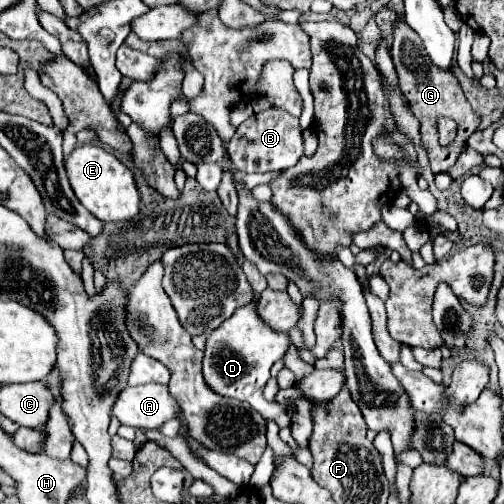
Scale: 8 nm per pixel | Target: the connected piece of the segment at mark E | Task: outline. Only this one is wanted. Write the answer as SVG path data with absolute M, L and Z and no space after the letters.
M84 143L76 145L64 165L78 201L100 221L128 221L140 213L140 191L134 173L116 155L104 151L100 145Z

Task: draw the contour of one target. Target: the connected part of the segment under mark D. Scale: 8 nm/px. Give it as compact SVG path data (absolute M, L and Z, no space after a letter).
M256 301L236 309L232 317L224 321L218 329L214 329L208 335L206 349L204 349L204 363L202 363L202 373L210 389L224 397L234 397L240 401L250 403L262 417L274 419L278 427L288 427L292 419L292 409L288 415L288 407L278 407L270 405L266 399L262 399L262 389L266 381L270 379L270 367L284 359L290 347L290 335L284 331L274 331L268 327L262 317L256 311Z

